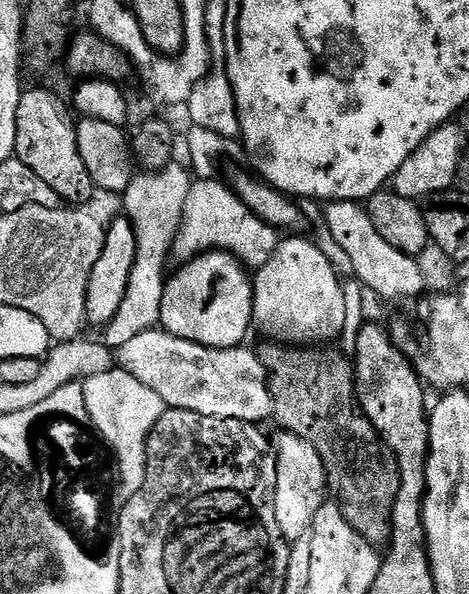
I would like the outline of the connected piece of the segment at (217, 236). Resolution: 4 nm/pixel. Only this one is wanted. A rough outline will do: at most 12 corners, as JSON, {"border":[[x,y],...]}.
{"border":[[197,179],[172,244],[175,263],[226,251],[249,269],[277,229],[223,181]]}

